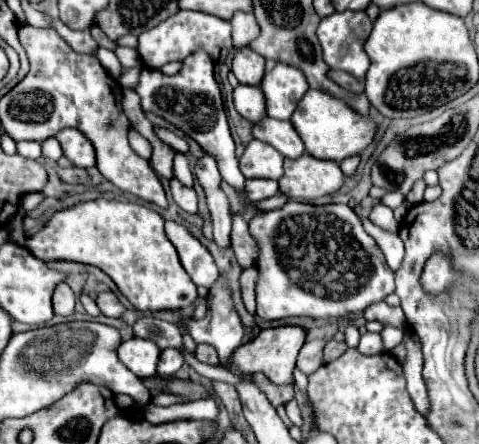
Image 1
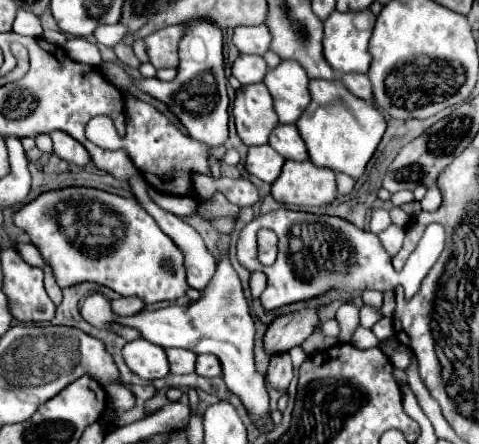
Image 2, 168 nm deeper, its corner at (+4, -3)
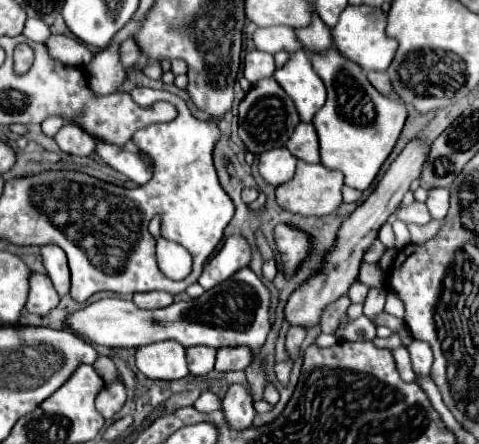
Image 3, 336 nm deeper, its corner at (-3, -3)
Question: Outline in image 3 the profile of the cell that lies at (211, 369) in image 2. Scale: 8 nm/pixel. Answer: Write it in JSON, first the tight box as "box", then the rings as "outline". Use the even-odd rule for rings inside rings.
{"box":[215,347,251,373],"outline":[[[221,347],[217,351],[215,371],[227,373],[227,371],[239,371],[245,369],[251,363],[251,351],[247,347]]]}

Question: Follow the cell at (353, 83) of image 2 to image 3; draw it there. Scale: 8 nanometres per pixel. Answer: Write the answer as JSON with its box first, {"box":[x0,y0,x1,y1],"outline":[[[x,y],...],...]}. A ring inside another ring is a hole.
{"box":[367,71,391,95],"outline":[[[369,71],[367,73],[367,79],[371,81],[371,85],[383,93],[383,95],[391,95],[391,81],[387,77],[387,73],[381,73],[381,71]]]}

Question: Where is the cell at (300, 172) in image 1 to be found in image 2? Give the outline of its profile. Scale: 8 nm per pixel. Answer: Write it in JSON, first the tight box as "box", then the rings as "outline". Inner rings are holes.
{"box":[270,161,336,207],"outline":[[[286,161],[280,177],[272,183],[270,193],[278,203],[284,203],[284,205],[308,205],[308,207],[328,205],[336,199],[336,173],[332,169],[316,167],[310,161],[300,161],[300,163]]]}

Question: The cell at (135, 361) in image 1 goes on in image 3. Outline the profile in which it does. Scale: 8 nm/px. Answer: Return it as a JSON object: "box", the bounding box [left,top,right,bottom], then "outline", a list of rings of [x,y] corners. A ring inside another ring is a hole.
{"box":[135,341,189,379],"outline":[[[161,341],[139,347],[135,353],[137,369],[149,379],[183,379],[189,375],[185,347],[177,341]]]}

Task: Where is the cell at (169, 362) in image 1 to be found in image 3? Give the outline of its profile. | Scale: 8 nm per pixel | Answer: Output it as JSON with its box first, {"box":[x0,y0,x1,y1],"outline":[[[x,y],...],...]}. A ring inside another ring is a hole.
{"box":[187,347,215,375],"outline":[[[189,347],[187,349],[187,363],[191,375],[207,375],[213,371],[215,365],[215,349],[213,347]]]}

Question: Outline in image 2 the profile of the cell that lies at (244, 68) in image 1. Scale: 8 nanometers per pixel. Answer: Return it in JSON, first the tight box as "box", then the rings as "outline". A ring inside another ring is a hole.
{"box":[232,55,268,83],"outline":[[[240,55],[232,65],[232,75],[242,83],[258,83],[264,79],[268,67],[260,55]]]}

